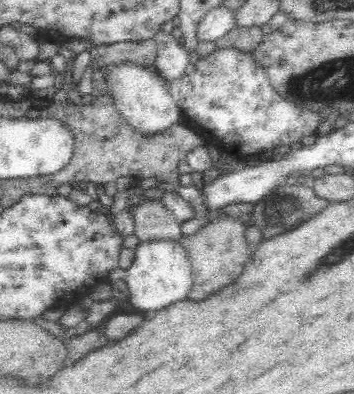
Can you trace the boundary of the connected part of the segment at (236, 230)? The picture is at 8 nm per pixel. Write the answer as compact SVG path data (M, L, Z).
M227 214L216 217L216 219L209 218L208 223L199 231L179 239L180 244L186 250L193 270L193 285L189 291L188 299L194 301L206 299L214 291L218 291L224 285L234 281L244 270L246 261L249 261L251 257L251 252L250 247L246 246L248 243L244 237L247 223L242 223L242 220L239 220L240 218L239 215L230 216Z

